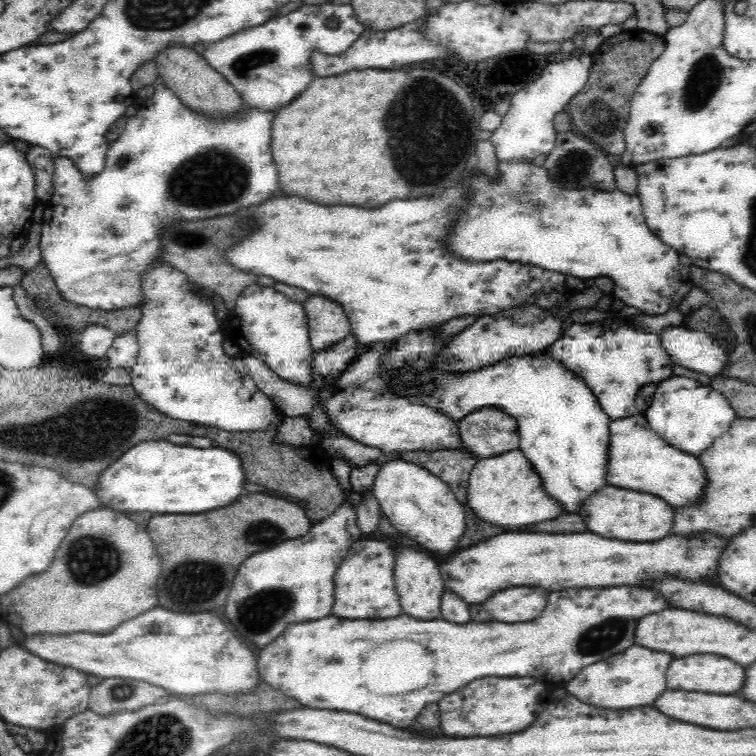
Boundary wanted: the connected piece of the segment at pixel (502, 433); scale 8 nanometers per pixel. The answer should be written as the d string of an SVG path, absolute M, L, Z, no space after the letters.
M480 408L458 422L464 448L478 460L496 458L520 448L518 424L498 408Z

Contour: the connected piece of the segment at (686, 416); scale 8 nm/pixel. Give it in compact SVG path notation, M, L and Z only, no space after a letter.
M672 376L658 384L650 408L644 412L650 428L666 440L676 450L684 452L686 456L702 456L720 436L724 436L732 422L736 420L736 410L728 402L724 394L714 390L712 386L702 386L700 382L686 378L686 376Z

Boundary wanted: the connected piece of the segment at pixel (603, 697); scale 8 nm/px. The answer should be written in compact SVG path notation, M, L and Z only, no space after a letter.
M634 644L622 654L584 668L580 676L572 678L564 686L572 696L580 696L580 700L588 700L588 704L600 704L600 708L648 706L648 700L656 700L656 696L660 696L660 692L666 688L664 676L670 660L670 654L664 650L650 650Z

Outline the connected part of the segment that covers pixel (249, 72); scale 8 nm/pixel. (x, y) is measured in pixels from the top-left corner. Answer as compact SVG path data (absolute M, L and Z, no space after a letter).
M304 4L282 18L270 18L254 30L240 30L224 40L218 40L204 50L208 64L218 70L240 94L248 108L274 112L300 96L316 78L308 70L308 60L314 52L340 56L364 32L364 24L356 20L352 4Z

